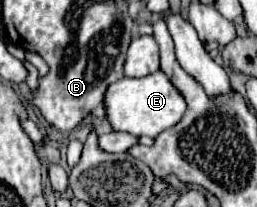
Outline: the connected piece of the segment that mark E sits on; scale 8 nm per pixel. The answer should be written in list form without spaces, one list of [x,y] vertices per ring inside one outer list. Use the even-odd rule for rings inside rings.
[[[160,69],[156,73],[150,73],[142,79],[122,77],[120,81],[112,83],[104,95],[106,99],[106,113],[108,121],[116,131],[126,131],[132,135],[148,135],[158,137],[158,133],[174,127],[182,115],[186,113],[186,101],[178,89],[170,83],[166,73]]]

